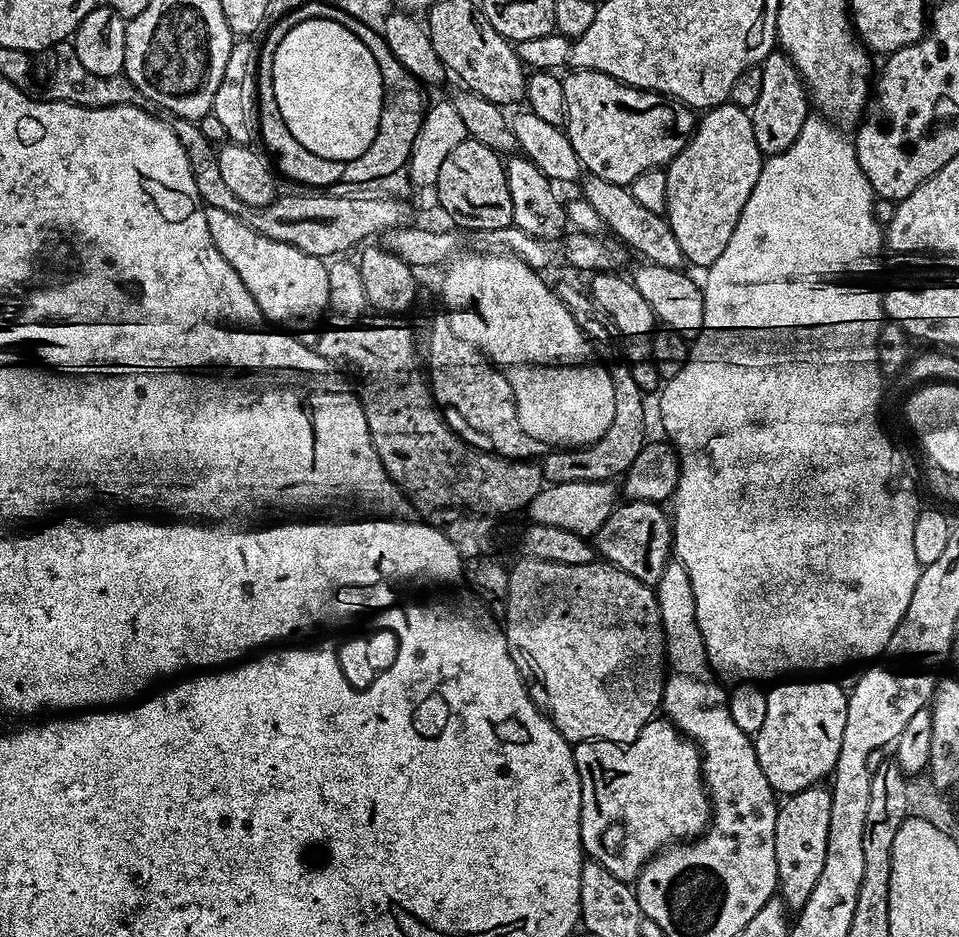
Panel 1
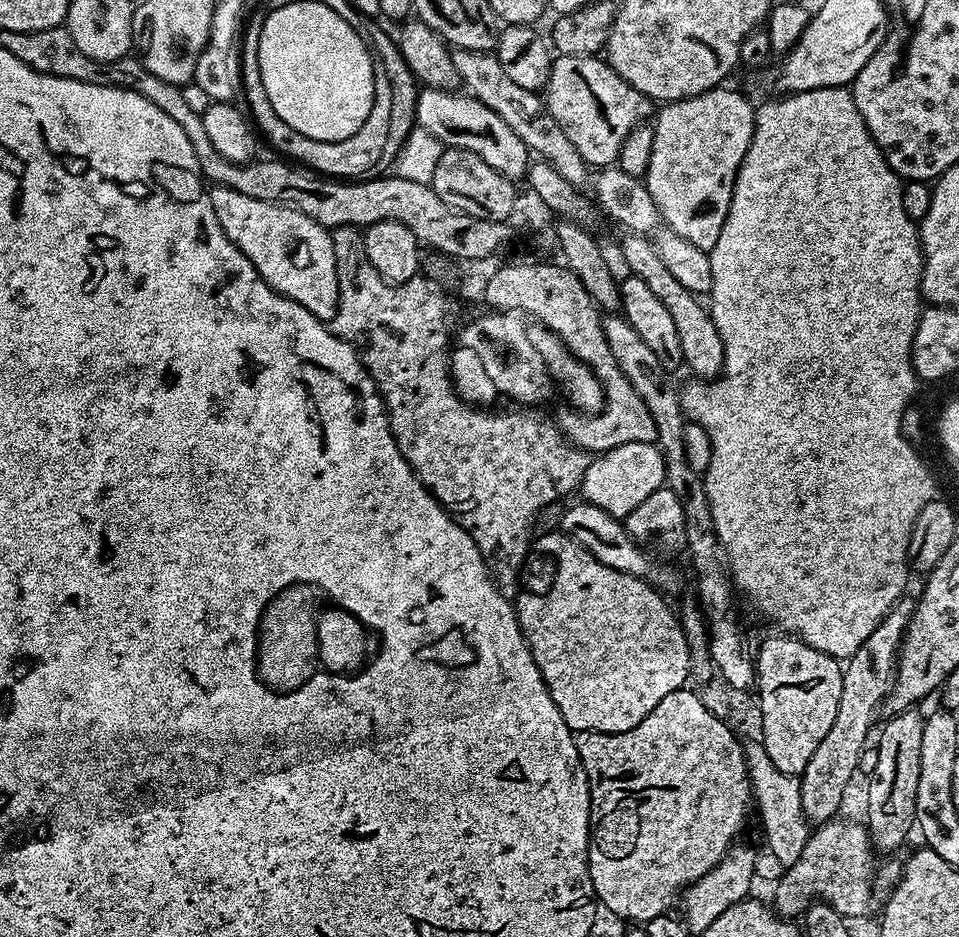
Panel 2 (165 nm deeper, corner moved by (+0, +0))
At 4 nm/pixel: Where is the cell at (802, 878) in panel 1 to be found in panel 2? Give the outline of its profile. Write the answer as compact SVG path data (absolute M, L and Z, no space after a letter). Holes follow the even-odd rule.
M908 598L900 599L886 614L886 618L882 618L882 622L876 627L874 634L870 634L870 638L866 638L866 642L862 642L860 649L853 656L849 656L843 665L842 702L838 702L838 714L834 717L834 726L830 726L826 738L822 738L818 750L814 750L810 762L806 762L806 770L799 776L802 810L806 820L813 825L822 825L839 813L836 811L839 810L840 803L844 800L844 791L847 790L852 776L857 775L860 755L864 748L869 747L870 744L868 735L871 734L872 723L876 720L876 708L878 712L887 697L888 691L892 688L893 680L896 679L896 662L900 655L900 644L904 640L904 632L907 630L912 617L913 607L914 604L911 599L909 601Z

